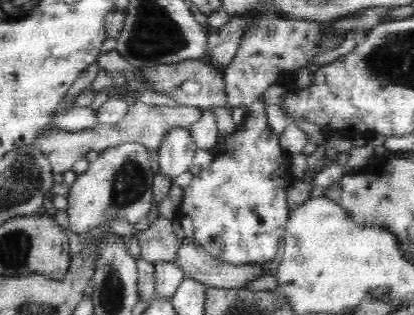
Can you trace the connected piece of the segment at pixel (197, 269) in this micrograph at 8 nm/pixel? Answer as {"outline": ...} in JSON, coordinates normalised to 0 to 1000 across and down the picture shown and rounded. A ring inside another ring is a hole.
{"outline":[[[452,756],[435,765],[420,829],[444,857],[452,879],[478,886],[500,911],[587,911],[594,895],[640,870],[633,863],[635,832],[548,838]]]}

